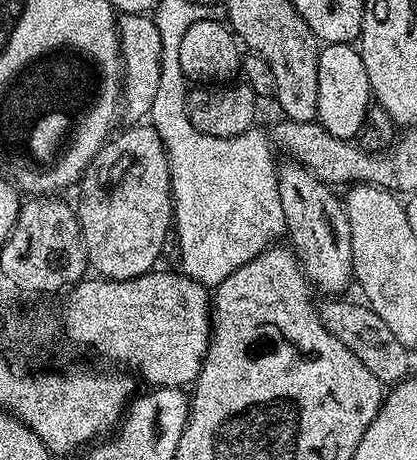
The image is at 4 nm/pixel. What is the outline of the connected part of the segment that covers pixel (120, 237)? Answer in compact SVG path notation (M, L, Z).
M131 125L126 129L128 131L112 134L104 142L77 184L79 231L83 234L83 248L90 270L96 276L115 281L141 277L152 270L158 264L155 262L167 243L167 235L169 239L173 231L171 170L165 145L150 125Z

